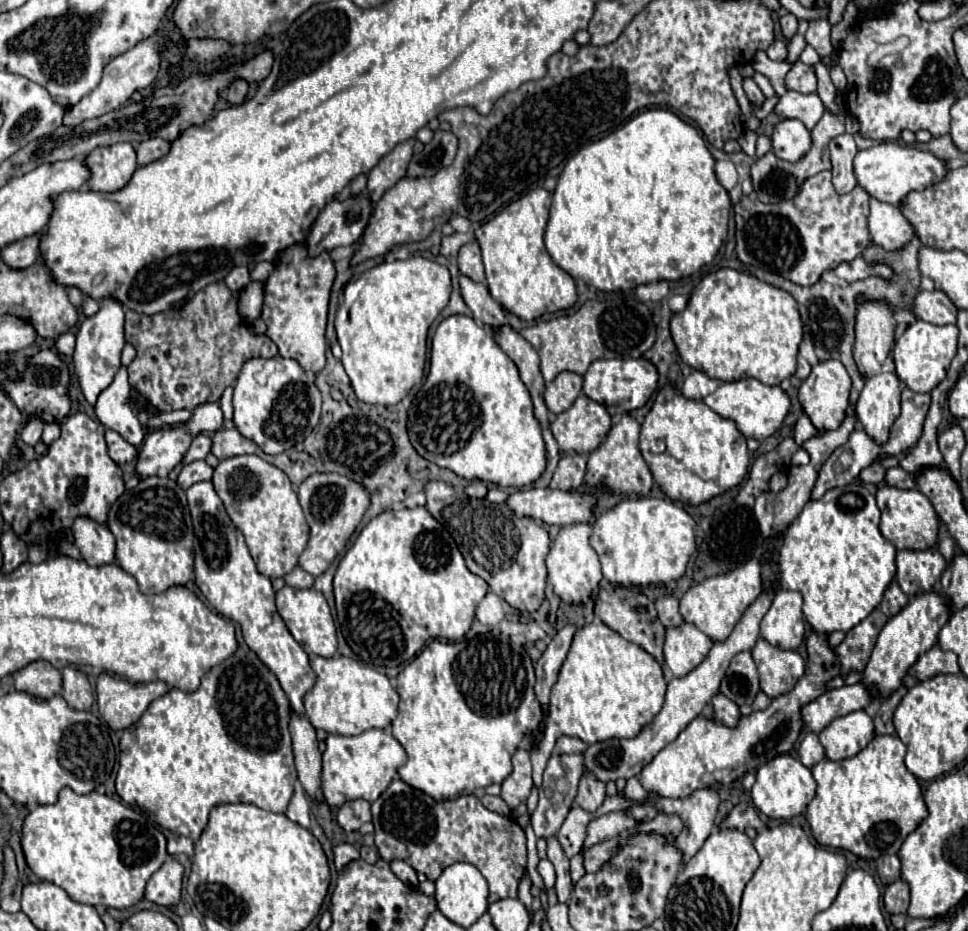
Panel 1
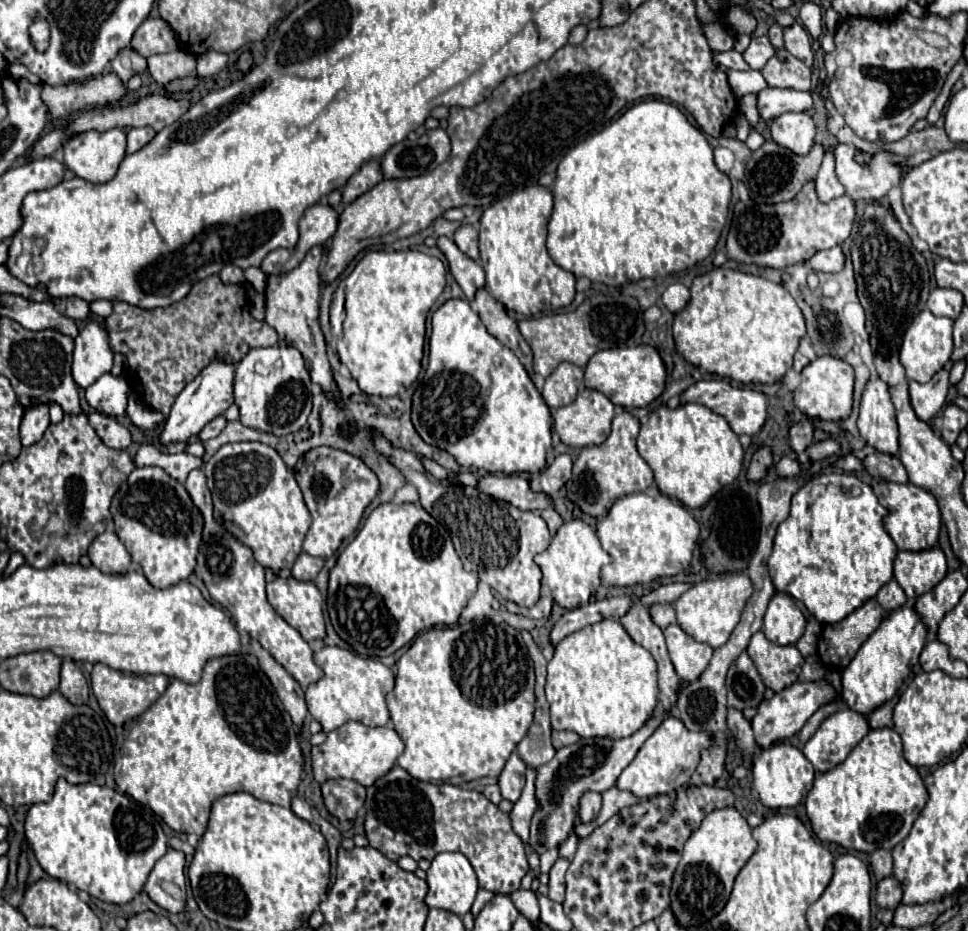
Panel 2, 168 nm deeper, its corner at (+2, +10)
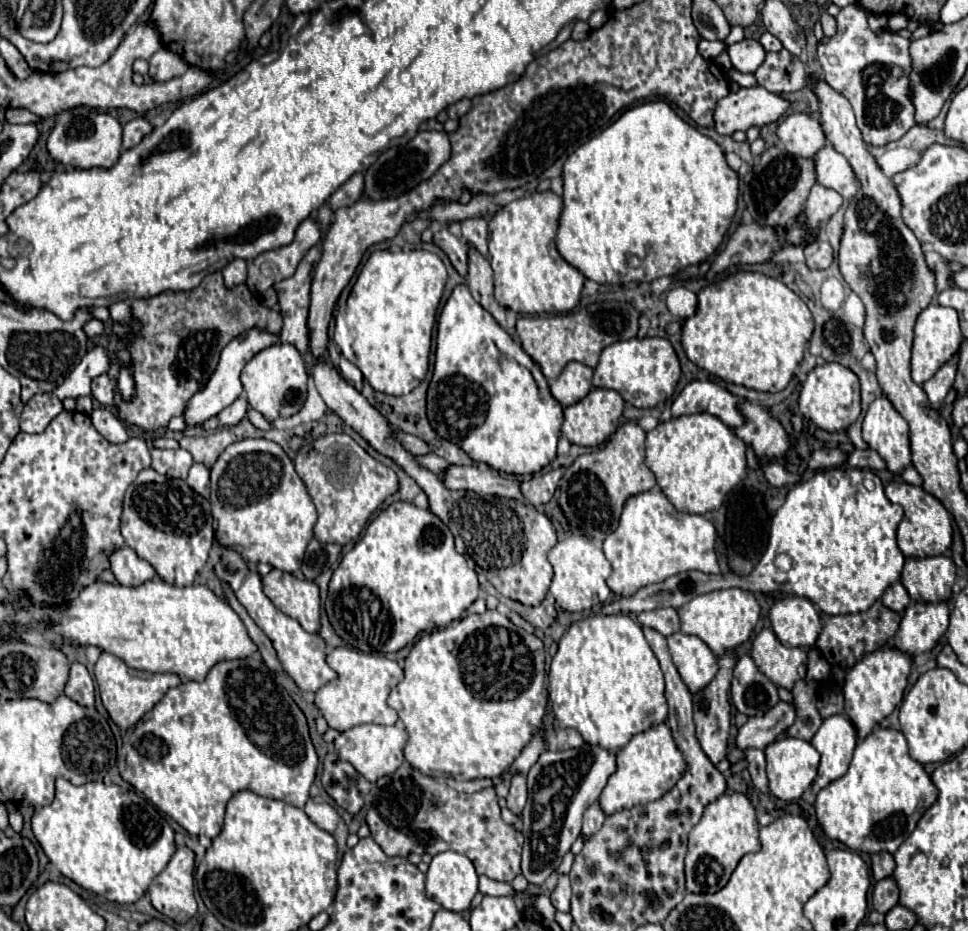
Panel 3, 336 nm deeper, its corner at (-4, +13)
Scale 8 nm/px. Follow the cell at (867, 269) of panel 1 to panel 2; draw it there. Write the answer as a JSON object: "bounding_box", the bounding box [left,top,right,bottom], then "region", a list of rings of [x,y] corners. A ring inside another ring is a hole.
{"bounding_box":[808,245,846,273],"region":[[[836,245],[836,247],[826,249],[826,251],[818,251],[808,261],[808,265],[814,271],[822,271],[822,273],[838,273],[844,269],[844,263],[846,263],[846,253],[844,253],[842,245]]]}

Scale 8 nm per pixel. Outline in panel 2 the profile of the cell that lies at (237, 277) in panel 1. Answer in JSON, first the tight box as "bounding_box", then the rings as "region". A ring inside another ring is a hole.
{"bounding_box":[220,265,246,283],"region":[[[236,265],[224,267],[224,269],[220,271],[220,279],[222,279],[224,283],[244,283],[244,281],[246,281],[246,279],[244,279],[244,269],[240,269],[240,267],[236,267]]]}

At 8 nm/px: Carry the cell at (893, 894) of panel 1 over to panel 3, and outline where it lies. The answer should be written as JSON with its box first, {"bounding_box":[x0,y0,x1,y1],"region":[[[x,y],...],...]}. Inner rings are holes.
{"bounding_box":[872,878,898,914],"region":[[[884,878],[876,882],[872,892],[872,908],[886,914],[890,908],[898,904],[898,886],[892,878]]]}

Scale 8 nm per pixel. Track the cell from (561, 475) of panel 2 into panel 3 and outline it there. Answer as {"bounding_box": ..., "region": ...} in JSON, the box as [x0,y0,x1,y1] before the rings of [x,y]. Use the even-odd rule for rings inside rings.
{"bounding_box":[520,468,562,506],"region":[[[562,468],[550,470],[546,474],[540,474],[540,472],[532,474],[530,480],[520,482],[520,492],[532,506],[546,504],[554,496],[558,482],[560,482],[560,476],[562,476]]]}

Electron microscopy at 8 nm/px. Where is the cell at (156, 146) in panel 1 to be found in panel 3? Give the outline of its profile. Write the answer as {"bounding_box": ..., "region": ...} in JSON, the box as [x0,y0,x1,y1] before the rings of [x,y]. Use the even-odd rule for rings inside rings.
{"bounding_box":[122,118,152,150],"region":[[[136,118],[136,120],[130,120],[126,126],[124,126],[124,134],[122,134],[122,148],[128,150],[132,146],[136,146],[148,132],[152,132],[152,124],[144,118]]]}

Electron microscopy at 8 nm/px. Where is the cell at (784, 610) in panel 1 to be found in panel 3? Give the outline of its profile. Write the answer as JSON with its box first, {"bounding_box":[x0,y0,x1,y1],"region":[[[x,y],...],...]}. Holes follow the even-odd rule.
{"bounding_box":[770,596,822,648],"region":[[[800,596],[780,598],[770,610],[770,622],[782,644],[798,648],[812,648],[822,630],[816,606]]]}

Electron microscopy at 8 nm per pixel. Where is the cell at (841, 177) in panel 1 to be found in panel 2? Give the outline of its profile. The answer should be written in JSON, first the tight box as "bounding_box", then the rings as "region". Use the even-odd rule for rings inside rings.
{"bounding_box":[816,143,844,203],"region":[[[838,143],[832,145],[830,149],[826,149],[822,167],[820,167],[818,175],[816,175],[816,193],[818,193],[820,201],[824,201],[824,203],[830,201],[830,199],[834,199],[834,197],[844,195],[844,185],[836,179],[836,171],[834,171],[834,165],[836,165],[836,161],[834,161],[834,149],[836,147],[838,147]]]}

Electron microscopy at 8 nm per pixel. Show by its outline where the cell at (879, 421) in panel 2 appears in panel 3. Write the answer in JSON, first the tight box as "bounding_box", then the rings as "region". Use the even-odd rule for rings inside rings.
{"bounding_box":[862,396,910,474],"region":[[[886,396],[870,404],[862,422],[862,438],[880,454],[892,474],[902,474],[910,466],[908,424]]]}

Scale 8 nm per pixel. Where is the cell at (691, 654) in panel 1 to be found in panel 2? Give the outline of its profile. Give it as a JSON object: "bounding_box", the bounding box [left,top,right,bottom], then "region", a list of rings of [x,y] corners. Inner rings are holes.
{"bounding_box":[664,623,714,681],"region":[[[678,623],[668,625],[664,629],[664,637],[678,677],[684,681],[698,679],[702,671],[708,667],[714,649],[706,643],[692,639]]]}

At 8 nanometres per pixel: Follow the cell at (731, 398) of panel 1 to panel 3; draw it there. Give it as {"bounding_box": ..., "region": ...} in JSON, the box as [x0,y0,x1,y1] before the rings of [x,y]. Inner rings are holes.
{"bounding_box":[672,380,744,428],"region":[[[694,380],[686,384],[684,390],[678,394],[678,398],[674,400],[672,418],[684,416],[684,414],[708,412],[718,420],[722,420],[726,426],[738,428],[744,424],[744,418],[736,408],[738,402],[742,400],[718,384]]]}

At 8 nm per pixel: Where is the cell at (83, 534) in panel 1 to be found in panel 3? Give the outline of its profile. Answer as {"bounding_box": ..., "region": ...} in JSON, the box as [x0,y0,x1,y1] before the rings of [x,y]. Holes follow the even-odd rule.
{"bounding_box":[110,546,158,588],"region":[[[128,546],[116,550],[110,558],[112,566],[110,570],[114,572],[116,580],[122,584],[122,586],[130,586],[130,588],[136,588],[140,584],[144,584],[146,580],[154,580],[158,574],[156,570],[142,558],[136,556],[136,552]]]}

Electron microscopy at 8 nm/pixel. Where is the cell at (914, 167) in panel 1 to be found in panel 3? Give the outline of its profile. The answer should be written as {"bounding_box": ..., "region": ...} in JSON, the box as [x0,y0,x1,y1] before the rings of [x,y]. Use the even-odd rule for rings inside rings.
{"bounding_box":[814,144,860,200],"region":[[[826,144],[816,156],[814,156],[814,166],[816,166],[816,182],[822,184],[824,188],[836,190],[844,200],[850,200],[860,184],[848,164],[848,160],[836,152],[830,144]]]}

